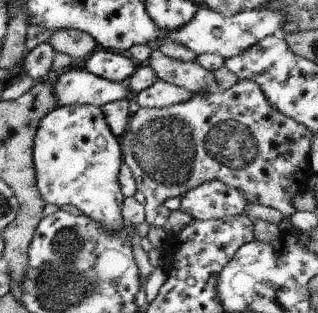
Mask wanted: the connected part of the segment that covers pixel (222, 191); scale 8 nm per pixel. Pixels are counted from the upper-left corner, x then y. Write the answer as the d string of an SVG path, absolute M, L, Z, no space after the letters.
M209 181L200 184L194 189L188 190L180 197L180 210L190 214L193 219L209 220L209 219L227 219L230 216L237 216L245 210L245 206L251 203L241 191L233 187L227 187L219 181Z

